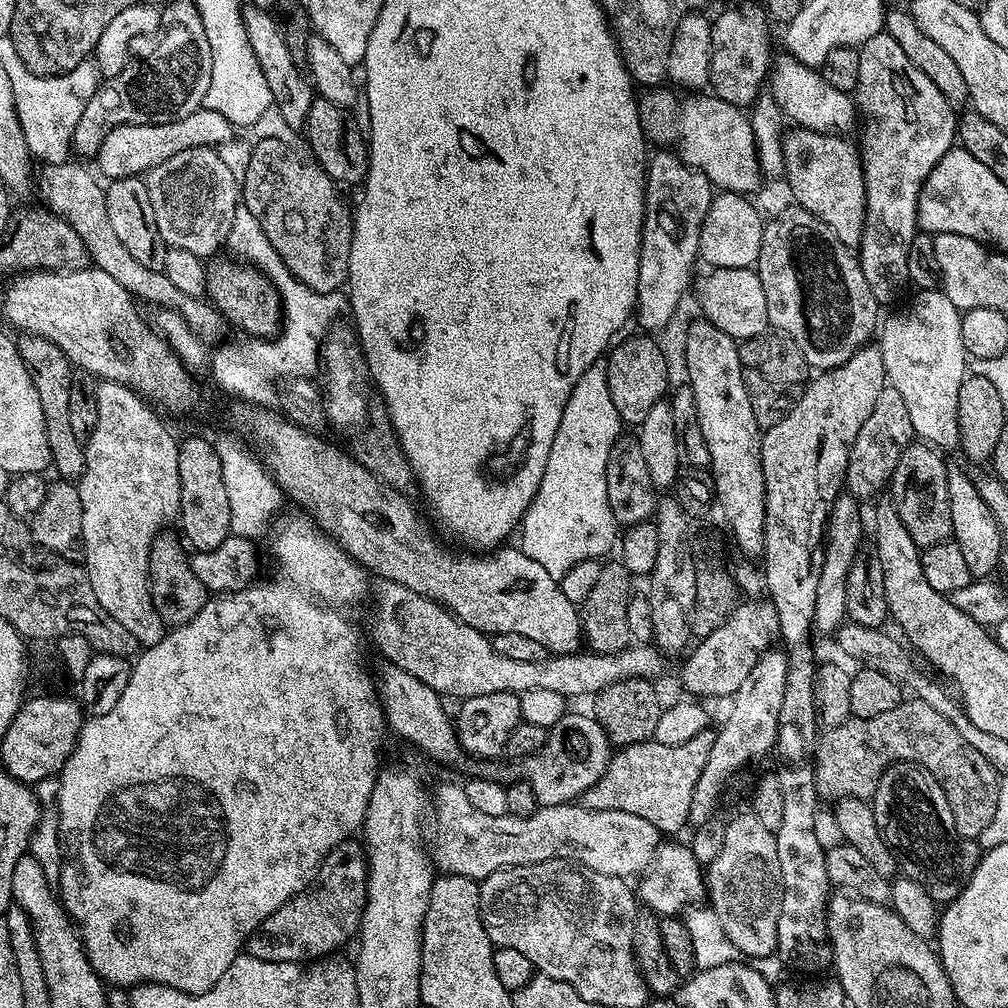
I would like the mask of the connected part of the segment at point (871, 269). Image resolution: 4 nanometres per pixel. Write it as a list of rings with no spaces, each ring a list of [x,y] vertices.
[[[879,32],[864,44],[859,45],[858,82],[854,99],[864,124],[864,137],[858,143],[860,163],[864,165],[864,185],[866,186],[866,210],[864,229],[858,249],[860,269],[874,294],[877,305],[892,304],[903,294],[903,284],[909,283],[906,258],[910,258],[910,246],[918,234],[916,211],[918,198],[930,170],[938,166],[942,157],[954,147],[958,137],[956,126],[958,112],[953,104],[942,98],[938,86],[906,58],[902,46],[890,38],[888,32]]]

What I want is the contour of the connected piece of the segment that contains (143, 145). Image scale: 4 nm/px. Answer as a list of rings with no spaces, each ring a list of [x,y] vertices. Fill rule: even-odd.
[[[201,107],[186,118],[162,124],[124,124],[105,133],[96,162],[107,179],[137,176],[156,168],[184,149],[219,147],[233,139],[234,126],[219,112]]]

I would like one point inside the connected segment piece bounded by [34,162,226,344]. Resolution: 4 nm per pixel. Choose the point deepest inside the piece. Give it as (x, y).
(69, 190)

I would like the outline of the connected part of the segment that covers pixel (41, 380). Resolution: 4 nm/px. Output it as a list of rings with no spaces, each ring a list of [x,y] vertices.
[[[21,335],[16,340],[16,348],[34,382],[34,390],[38,390],[38,402],[42,402],[42,418],[46,418],[46,438],[52,455],[51,467],[54,472],[56,468],[57,477],[79,481],[84,473],[84,444],[74,438],[74,430],[70,426],[70,382],[74,366],[54,342],[41,336]]]

